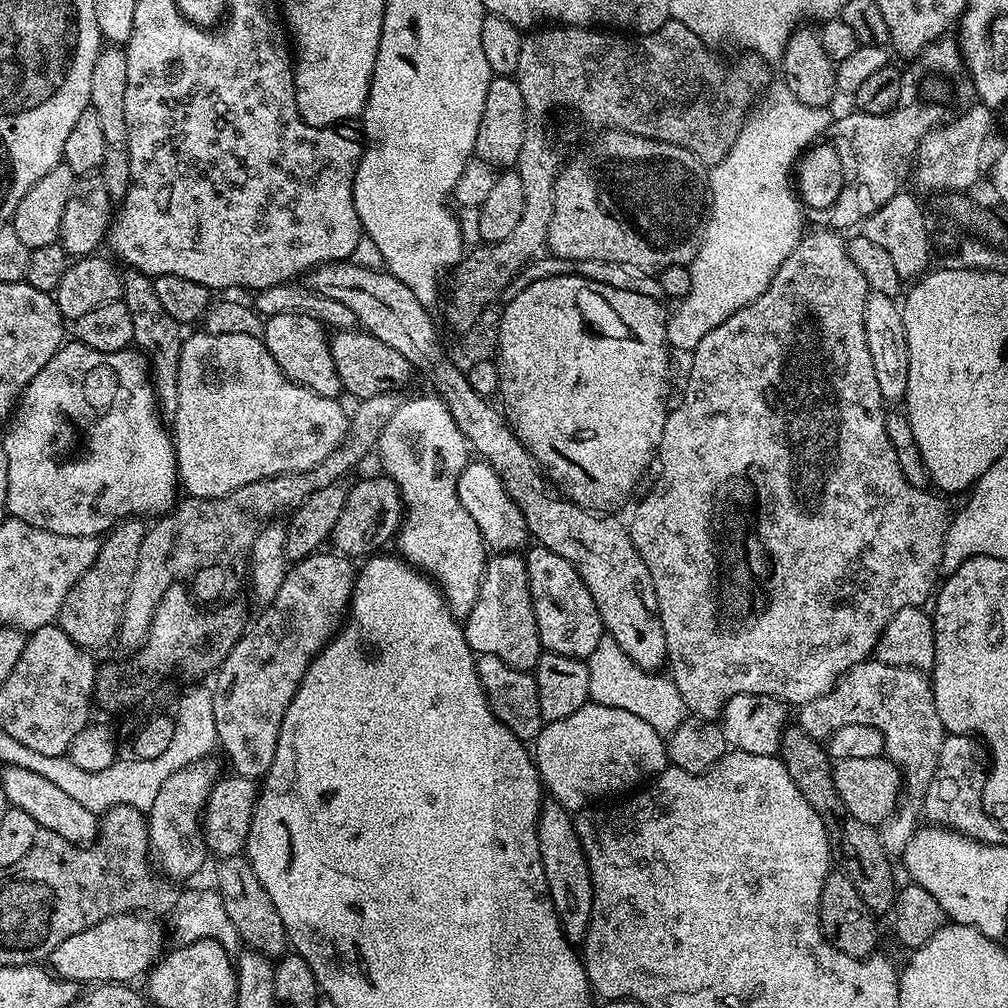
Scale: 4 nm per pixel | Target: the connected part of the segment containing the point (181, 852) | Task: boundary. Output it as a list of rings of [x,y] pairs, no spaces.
[[[205,758],[170,774],[170,778],[162,782],[162,790],[158,790],[154,798],[154,806],[146,813],[151,859],[169,881],[190,879],[203,866],[204,859],[209,859],[202,831],[202,813],[221,775],[219,772],[220,764],[216,758]]]

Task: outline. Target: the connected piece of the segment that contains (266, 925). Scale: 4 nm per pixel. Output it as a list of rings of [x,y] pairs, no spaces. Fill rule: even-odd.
[[[238,855],[223,857],[217,864],[220,865],[216,868],[214,887],[220,893],[222,906],[226,906],[226,914],[230,922],[234,922],[241,941],[251,951],[260,952],[269,958],[285,955],[290,948],[288,932],[278,910],[274,910],[274,902],[270,902],[270,894],[266,894],[266,886],[258,882],[258,874],[254,874],[250,862],[243,855]]]

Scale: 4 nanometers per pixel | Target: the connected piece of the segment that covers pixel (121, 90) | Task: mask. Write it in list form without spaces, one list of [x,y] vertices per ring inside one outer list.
[[[104,46],[101,47],[98,58],[94,64],[94,75],[90,78],[90,107],[98,114],[98,118],[102,125],[102,134],[106,141],[106,154],[104,155],[104,167],[102,175],[104,177],[104,185],[110,194],[113,202],[119,202],[124,199],[126,190],[130,186],[130,150],[128,143],[130,142],[130,134],[126,130],[126,58],[127,51],[120,46]]]

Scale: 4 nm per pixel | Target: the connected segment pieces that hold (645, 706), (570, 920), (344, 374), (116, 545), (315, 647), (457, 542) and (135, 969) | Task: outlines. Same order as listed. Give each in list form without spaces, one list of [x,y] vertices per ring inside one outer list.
[[[606,634],[600,639],[594,654],[586,657],[586,663],[590,674],[588,698],[591,703],[630,710],[630,714],[638,714],[643,720],[650,722],[654,730],[662,734],[672,732],[685,720],[686,709],[682,702],[682,694],[678,694],[678,686],[674,686],[674,682],[667,675],[639,668],[624,653],[622,646],[614,642],[612,636]]]
[[[548,802],[541,807],[536,823],[538,850],[542,854],[542,870],[546,874],[548,893],[554,902],[554,910],[560,919],[565,936],[573,942],[583,941],[594,902],[592,875],[588,859],[584,857],[584,847],[576,833],[573,813],[555,802]]]
[[[353,330],[351,332],[337,331],[336,337],[331,337],[328,349],[332,355],[332,361],[336,367],[336,373],[340,379],[341,389],[356,396],[358,401],[370,398],[374,394],[383,392],[395,393],[411,376],[414,376],[414,369],[398,350],[386,346],[386,342],[378,342],[368,332]]]
[[[129,518],[120,521],[100,540],[96,561],[74,582],[72,589],[60,607],[60,629],[79,648],[97,650],[117,639],[120,619],[126,606],[126,594],[130,594],[130,582],[134,582],[134,566],[138,566],[138,550],[146,531],[145,521]]]
[[[317,550],[289,567],[282,587],[278,589],[278,594],[274,594],[274,602],[259,613],[260,617],[253,624],[251,621],[247,625],[244,635],[214,672],[216,684],[212,688],[212,697],[216,738],[219,747],[224,747],[224,752],[232,763],[231,771],[248,780],[263,778],[270,770],[286,706],[290,706],[310,662],[337,631],[338,621],[349,611],[352,603],[352,585],[356,582],[357,573],[353,561],[335,551],[324,551]]]
[[[435,394],[416,396],[413,400],[397,403],[394,418],[386,422],[386,430],[382,430],[378,453],[383,475],[389,476],[396,483],[400,492],[400,500],[404,503],[404,511],[400,522],[398,541],[400,540],[399,555],[407,560],[414,568],[423,570],[431,579],[436,581],[437,588],[444,595],[452,615],[463,618],[470,614],[478,596],[480,583],[484,577],[486,563],[486,545],[484,535],[478,530],[478,522],[470,518],[466,506],[456,493],[456,483],[462,470],[470,462],[470,449],[462,430],[454,426],[454,418],[450,418],[450,410],[444,401]]]
[[[123,912],[106,918],[62,942],[50,957],[50,968],[61,980],[77,982],[132,982],[156,962],[164,942],[161,921],[148,914]]]

